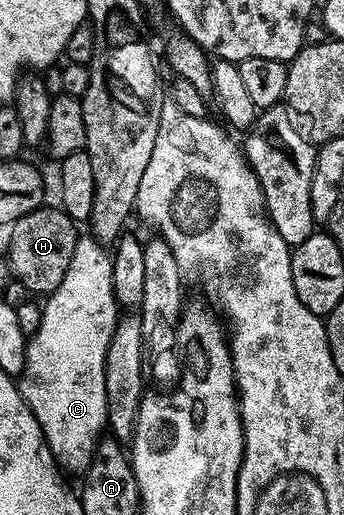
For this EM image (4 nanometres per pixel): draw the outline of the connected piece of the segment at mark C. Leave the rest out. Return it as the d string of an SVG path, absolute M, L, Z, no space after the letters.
M92 236L78 237L71 264L67 264L67 276L63 276L63 284L44 299L42 323L25 348L25 371L19 376L19 389L27 408L31 408L35 420L39 420L51 456L66 475L83 476L91 468L97 444L107 430L105 361L119 317L111 284L112 267L112 253L102 243Z

